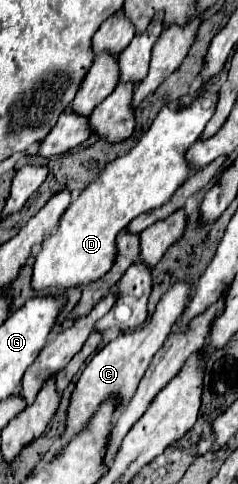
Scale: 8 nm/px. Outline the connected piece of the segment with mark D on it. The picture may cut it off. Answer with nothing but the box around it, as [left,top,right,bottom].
[32,91,216,291]

